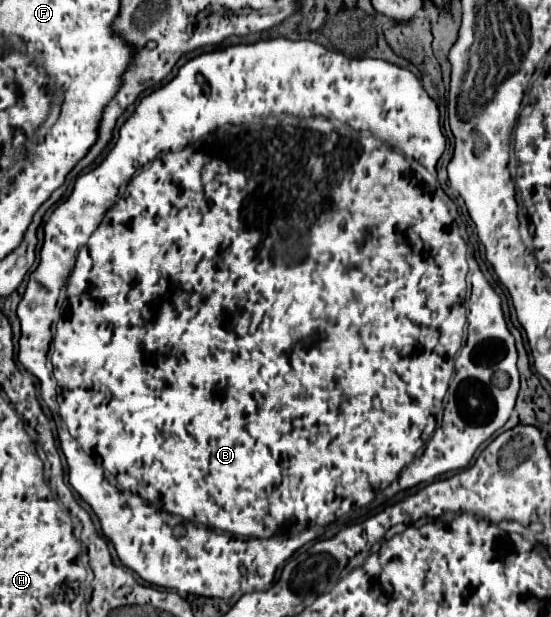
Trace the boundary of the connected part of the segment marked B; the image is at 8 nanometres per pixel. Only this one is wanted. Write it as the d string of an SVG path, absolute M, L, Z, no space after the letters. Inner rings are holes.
M274 38L274 40L260 40L260 42L254 42L254 44L231 44L192 58L190 62L184 64L184 68L178 70L178 74L172 78L172 82L168 82L162 88L154 90L152 94L144 96L142 102L138 104L138 108L134 110L134 114L120 128L118 142L108 152L104 162L96 167L96 170L90 170L88 174L80 176L76 180L76 186L74 186L72 194L51 213L48 222L44 225L45 236L42 250L40 250L40 264L30 274L30 282L26 286L26 292L24 292L24 296L22 296L22 300L18 304L18 318L20 324L22 324L22 338L19 340L16 359L30 374L34 374L38 378L40 394L42 394L42 400L46 402L46 406L50 410L58 410L58 404L60 404L60 410L62 410L60 418L64 422L58 424L58 440L60 440L60 448L62 448L62 452L66 456L66 462L68 462L68 468L70 468L70 472L68 472L70 486L80 494L80 498L98 516L100 528L102 528L104 536L108 540L112 540L114 550L116 550L120 562L124 566L132 568L144 582L150 582L150 584L156 584L156 586L164 586L164 588L170 588L170 590L178 590L178 592L188 592L188 594L196 594L196 596L210 596L210 598L224 598L224 600L232 598L234 594L264 590L264 588L268 588L272 584L276 568L286 558L290 558L294 550L298 550L300 546L304 546L308 542L308 532L300 532L300 530L304 530L310 522L326 526L332 520L344 516L346 512L350 512L350 510L354 510L358 506L370 504L378 492L381 492L381 498L389 499L399 491L412 488L412 486L416 486L420 482L432 482L438 474L466 468L468 462L472 460L476 448L484 440L488 440L498 428L502 428L506 424L506 420L512 414L514 400L518 396L518 386L520 386L520 378L518 378L518 370L516 370L518 354L516 354L514 338L508 332L508 326L506 326L506 320L504 320L502 300L492 290L492 286L486 282L486 278L480 274L480 270L472 272L470 312L466 314L466 294L468 294L468 282L466 282L468 258L466 256L468 256L468 246L462 240L462 236L458 232L458 226L456 226L454 218L448 212L446 202L438 196L436 188L432 188L430 184L424 182L426 175L436 177L436 165L438 158L444 152L444 148L446 148L446 140L444 140L442 130L440 130L438 106L428 96L428 92L424 90L420 80L406 68L394 66L394 64L384 62L384 60L374 60L374 58L362 58L362 60L346 58L340 52L328 50L328 48L324 48L324 46L316 44L316 42L310 42L310 40ZM236 168L244 168L244 172L248 172L248 188L244 188L242 178L236 176L238 174L238 172L234 172ZM60 268L64 268L64 270L70 268L70 274L64 272L64 278L68 276L66 278L66 288L64 288L64 298L58 298L60 296ZM54 298L58 300L60 318L56 322L54 352L52 352L52 358L48 358L52 330L46 332L48 328L44 328L44 300L48 300L48 306L50 306ZM466 320L468 320L468 334L466 334L466 342L462 346L464 322ZM106 474L110 474L112 480L116 480L116 484L112 484L106 478Z

